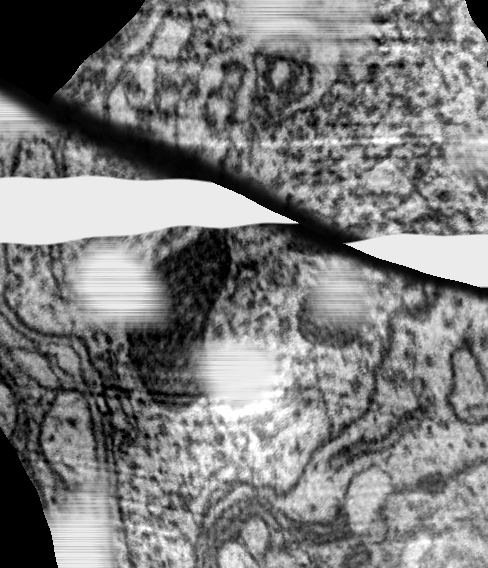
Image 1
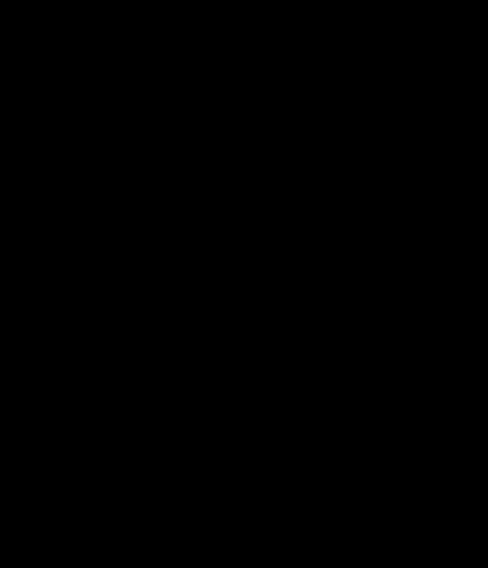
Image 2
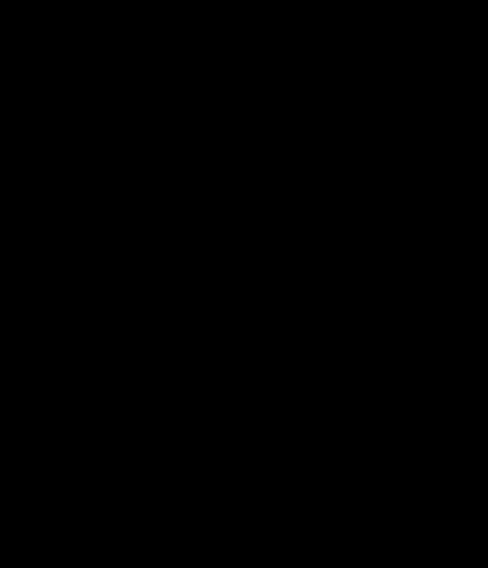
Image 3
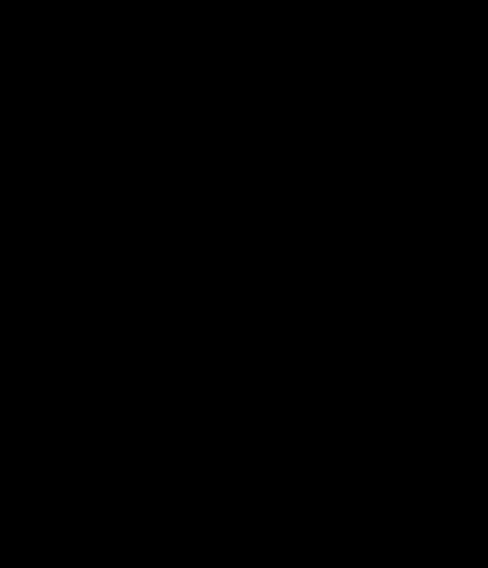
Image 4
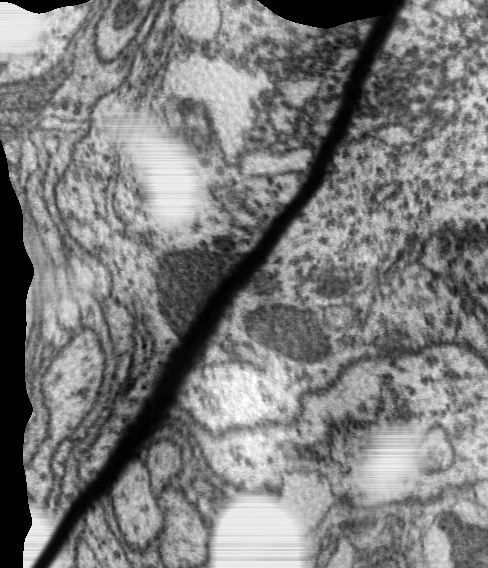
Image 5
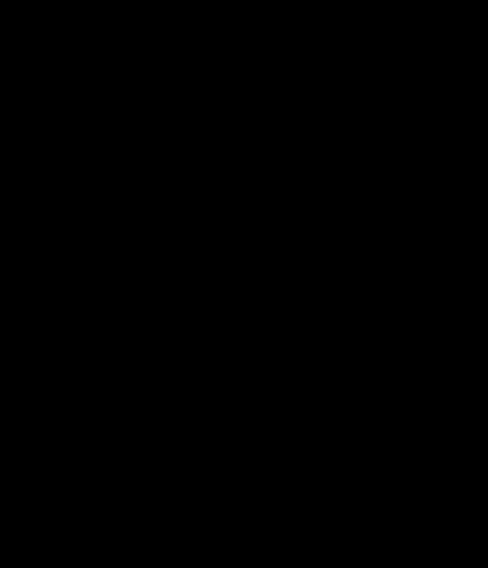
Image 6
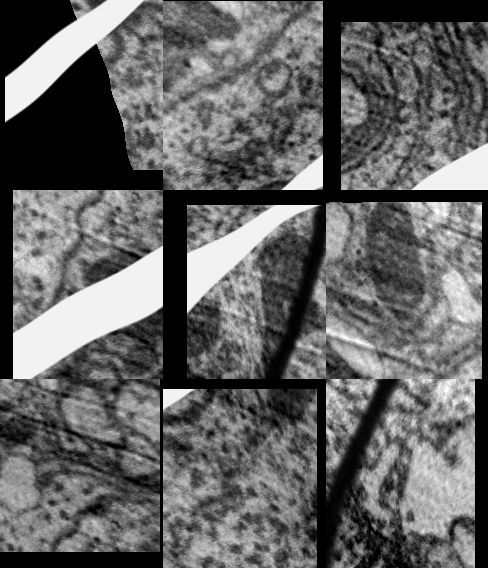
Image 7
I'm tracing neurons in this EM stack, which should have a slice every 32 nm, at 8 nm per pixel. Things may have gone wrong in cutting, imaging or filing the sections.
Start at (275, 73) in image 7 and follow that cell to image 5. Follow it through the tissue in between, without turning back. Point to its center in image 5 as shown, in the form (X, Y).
(434, 454)

